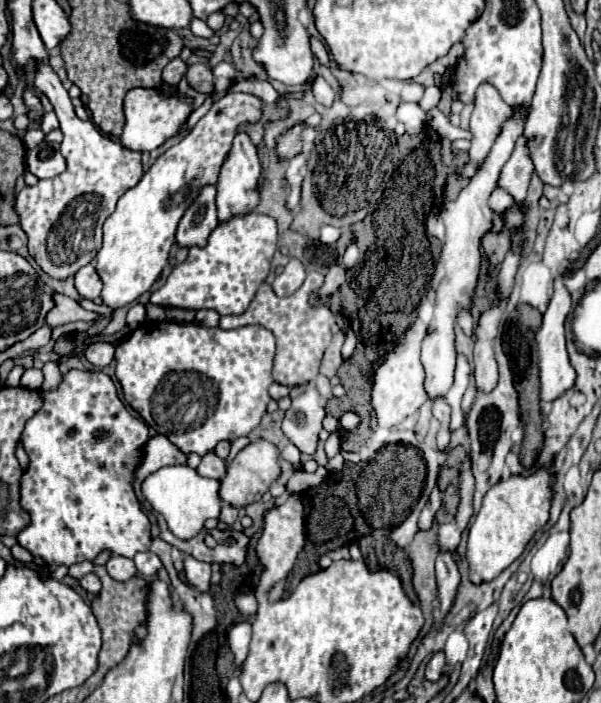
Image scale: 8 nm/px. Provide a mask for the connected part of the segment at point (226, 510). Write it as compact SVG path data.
M223 504L221 514L219 514L219 520L225 522L225 524L229 524L229 526L233 526L237 522L237 518L239 518L239 510L233 508L233 506L229 506L229 504Z

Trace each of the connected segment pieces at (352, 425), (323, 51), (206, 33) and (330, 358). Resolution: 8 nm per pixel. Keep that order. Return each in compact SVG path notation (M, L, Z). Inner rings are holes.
M345 412L345 414L341 416L341 420L339 420L339 428L341 428L341 430L347 430L347 432L355 430L357 424L359 424L359 418L357 418L357 414L353 414L353 412Z
M310 38L310 47L313 55L319 60L319 62L327 67L330 66L329 51L326 46L317 38Z
M193 18L189 28L191 28L191 32L193 32L195 36L199 36L199 38L211 38L211 36L215 34L215 32L213 32L203 20L199 20L199 18Z
M337 332L333 336L333 342L331 346L325 350L323 354L323 360L321 360L321 374L325 374L327 378L333 378L339 370L339 366L343 364L343 358L341 358L341 346L343 346L343 340L345 340L345 334L343 332Z

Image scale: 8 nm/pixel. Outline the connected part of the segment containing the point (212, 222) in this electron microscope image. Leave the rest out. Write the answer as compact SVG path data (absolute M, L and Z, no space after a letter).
M211 184L199 188L197 198L185 210L177 226L177 242L181 246L189 248L191 244L203 244L203 240L207 240L207 232L211 232L211 228L219 224L215 194L217 194L217 188Z

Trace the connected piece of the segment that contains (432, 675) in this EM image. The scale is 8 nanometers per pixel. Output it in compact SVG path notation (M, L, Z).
M435 652L433 658L429 660L427 668L425 668L425 678L431 680L431 682L437 682L443 674L443 668L445 668L445 654L443 652Z

